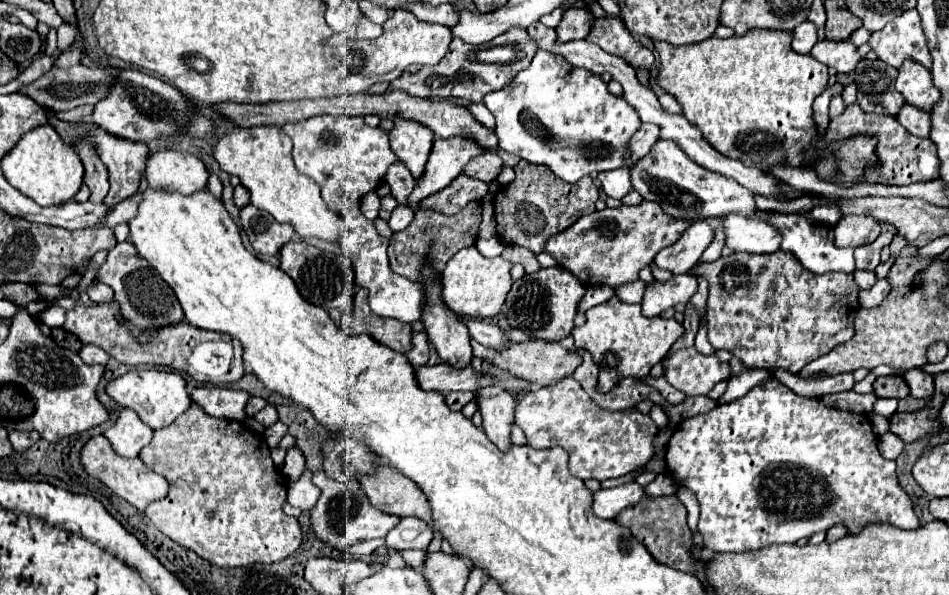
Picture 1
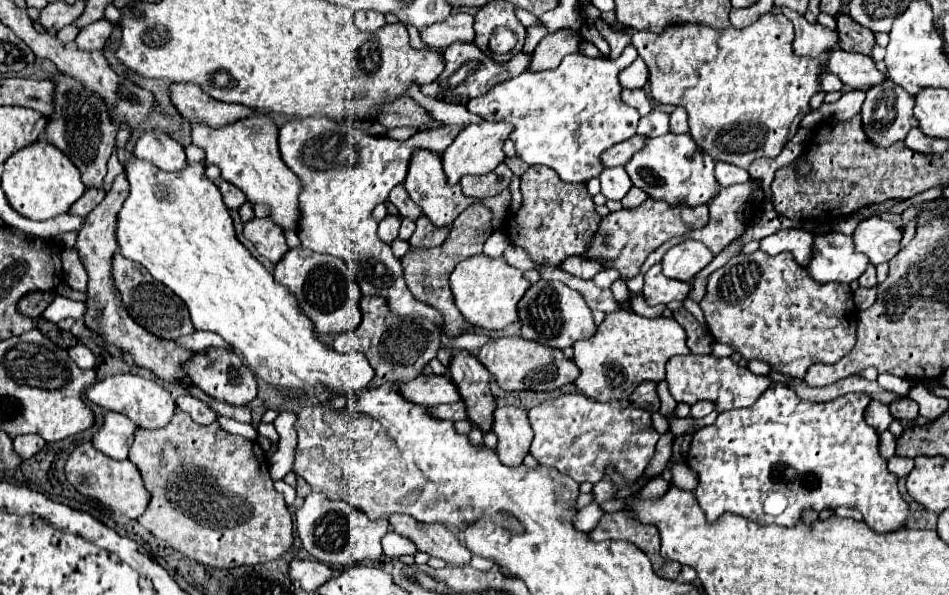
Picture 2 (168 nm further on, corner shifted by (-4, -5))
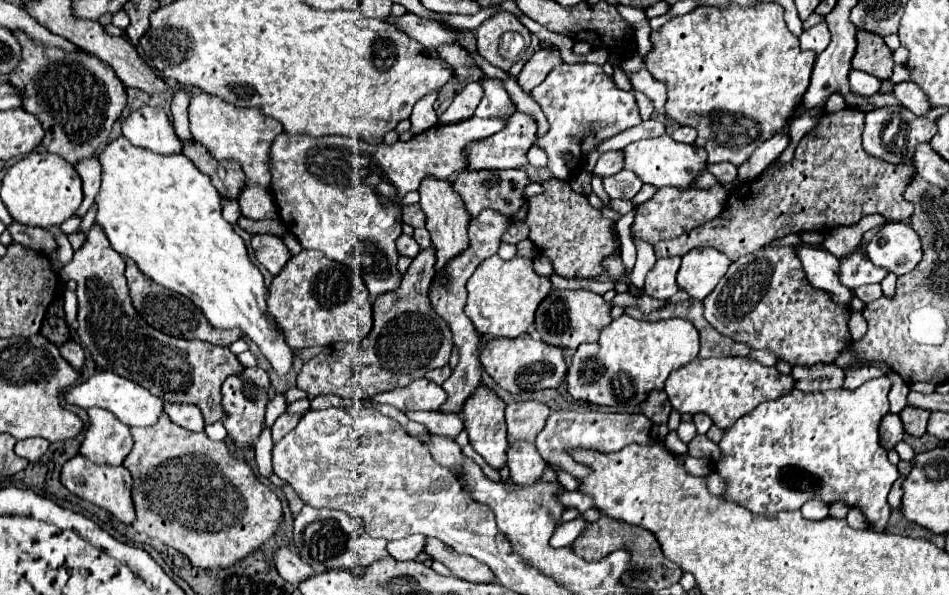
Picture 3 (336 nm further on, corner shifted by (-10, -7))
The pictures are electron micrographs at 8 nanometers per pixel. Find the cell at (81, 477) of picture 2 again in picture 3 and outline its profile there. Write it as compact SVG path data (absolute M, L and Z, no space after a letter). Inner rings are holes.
M76 454L74 458L70 458L64 468L62 468L62 484L76 496L94 502L100 508L106 508L110 514L114 514L118 520L122 520L124 524L132 524L134 522L134 504L132 504L132 476L124 466L100 466L94 464L90 460L84 460L82 454Z

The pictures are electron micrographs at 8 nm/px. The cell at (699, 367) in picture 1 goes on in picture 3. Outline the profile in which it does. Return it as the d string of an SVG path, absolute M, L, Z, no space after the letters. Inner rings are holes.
M694 358L690 364L684 364L682 368L674 370L666 380L666 394L672 402L672 408L676 408L682 414L684 414L684 410L690 410L690 414L706 412L714 420L714 424L722 430L728 428L730 424L734 424L746 412L752 412L760 402L774 400L774 398L790 392L792 388L794 388L792 376L784 376L774 366L768 368L768 366L762 366L760 362L754 362L748 358Z

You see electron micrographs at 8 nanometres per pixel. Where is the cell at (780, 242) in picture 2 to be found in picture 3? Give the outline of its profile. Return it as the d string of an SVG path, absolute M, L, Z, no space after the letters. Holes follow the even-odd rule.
M798 244L798 246L792 246L792 248L802 262L802 268L806 272L808 282L814 288L830 292L834 302L850 304L852 292L846 286L842 286L840 280L838 280L838 258L836 256L832 256L822 246Z

